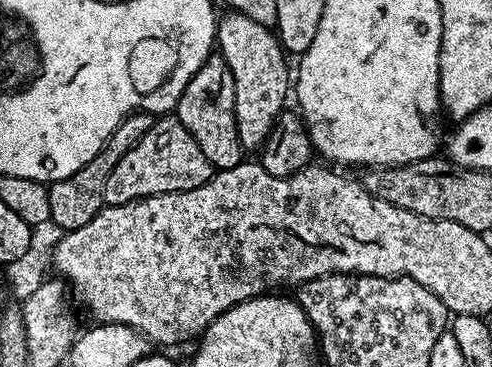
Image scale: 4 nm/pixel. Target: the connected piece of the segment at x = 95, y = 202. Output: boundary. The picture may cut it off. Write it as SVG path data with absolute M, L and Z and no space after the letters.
M145 111L127 115L121 121L121 125L117 125L117 129L113 129L113 133L105 141L105 145L99 150L97 157L93 157L93 161L89 161L81 169L77 169L77 173L47 187L50 220L63 233L81 229L81 225L93 221L95 214L105 206L103 194L105 193L105 181L109 181L109 173L113 173L117 161L121 161L121 157L125 157L125 153L129 153L129 149L136 147L141 141L141 137L145 137L145 133L149 133L149 129L155 124L155 121L156 116Z

